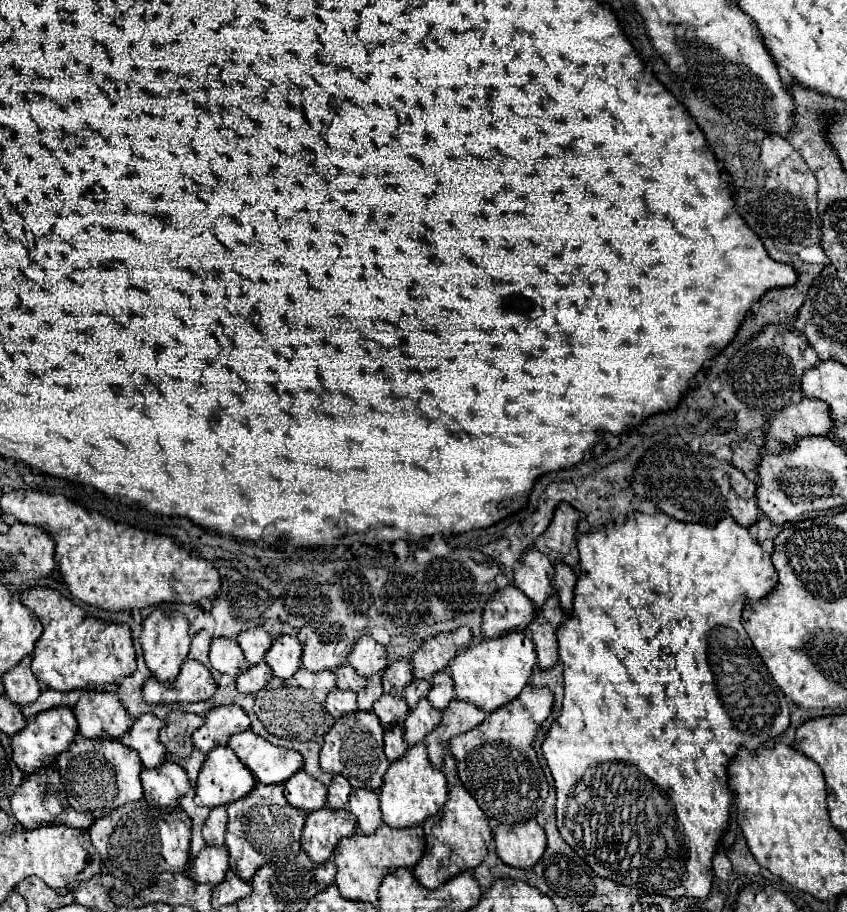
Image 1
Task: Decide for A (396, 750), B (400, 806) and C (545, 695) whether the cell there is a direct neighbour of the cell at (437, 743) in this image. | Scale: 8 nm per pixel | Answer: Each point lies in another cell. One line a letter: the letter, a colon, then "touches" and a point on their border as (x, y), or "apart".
A: apart
B: touches (428, 757)
C: touches (467, 731)

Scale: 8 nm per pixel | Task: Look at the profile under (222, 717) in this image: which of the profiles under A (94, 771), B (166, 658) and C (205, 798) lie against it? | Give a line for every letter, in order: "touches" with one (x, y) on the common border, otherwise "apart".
A: apart
B: apart
C: touches (215, 747)

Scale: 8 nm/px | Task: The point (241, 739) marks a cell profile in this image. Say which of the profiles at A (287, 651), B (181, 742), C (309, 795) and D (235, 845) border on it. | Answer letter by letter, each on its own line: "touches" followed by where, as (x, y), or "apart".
A: apart
B: apart
C: touches (292, 775)
D: touches (270, 784)

